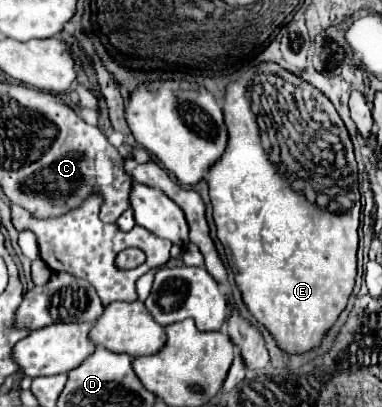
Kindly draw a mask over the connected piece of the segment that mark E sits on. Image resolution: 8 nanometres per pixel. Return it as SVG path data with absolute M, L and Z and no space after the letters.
M255 72L243 74L225 92L225 124L229 130L229 144L221 160L209 170L209 196L213 204L213 220L217 226L217 236L225 248L225 254L231 256L237 274L235 282L241 292L241 298L257 320L263 324L269 334L275 338L277 346L287 354L303 354L321 346L325 334L337 322L339 314L347 308L347 302L353 294L355 276L357 276L357 251L359 245L359 206L357 198L353 206L343 214L333 214L321 210L297 194L289 182L277 172L273 162L269 162L257 126L253 110L249 106L247 86Z

